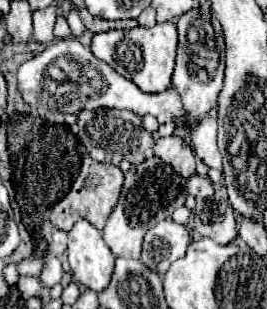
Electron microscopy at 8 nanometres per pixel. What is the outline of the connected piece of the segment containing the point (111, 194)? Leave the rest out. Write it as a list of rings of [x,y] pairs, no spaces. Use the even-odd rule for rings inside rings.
[[[87,152],[83,154],[83,164],[79,170],[77,180],[73,182],[71,190],[67,192],[67,196],[63,200],[59,200],[53,210],[51,210],[51,224],[57,226],[59,230],[69,232],[73,228],[73,224],[79,218],[89,220],[97,230],[103,230],[111,210],[115,208],[119,194],[121,194],[121,186],[123,186],[123,172],[119,166],[107,164],[107,162],[95,162]]]

